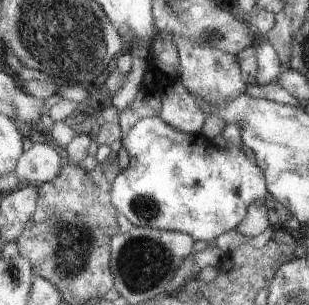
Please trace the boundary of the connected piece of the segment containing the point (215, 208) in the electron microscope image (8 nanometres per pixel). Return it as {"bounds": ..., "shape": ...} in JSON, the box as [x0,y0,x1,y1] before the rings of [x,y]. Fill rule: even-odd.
{"bounds":[111,116,267,241],"shape":[[[158,116],[142,118],[134,127],[120,139],[122,148],[127,152],[129,158],[128,167],[125,170],[120,171],[120,175],[114,180],[113,187],[111,190],[111,199],[113,204],[117,207],[117,211],[124,213],[134,225],[151,227],[159,230],[177,231],[185,233],[192,237],[193,240],[204,240],[210,241],[215,239],[217,235],[224,233],[232,229],[235,225],[240,223],[240,220],[244,217],[246,208],[252,201],[262,203],[264,195],[266,195],[267,189],[265,186],[265,179],[260,171],[259,167],[256,167],[254,162],[250,162],[244,156],[244,153],[240,151],[239,146],[241,144],[241,129],[236,122],[227,123],[224,129],[221,131],[222,137],[228,142],[226,147],[218,147],[218,143],[214,143],[214,139],[206,139],[205,135],[187,134],[183,131],[178,131],[173,128],[168,122],[161,120]]]}

